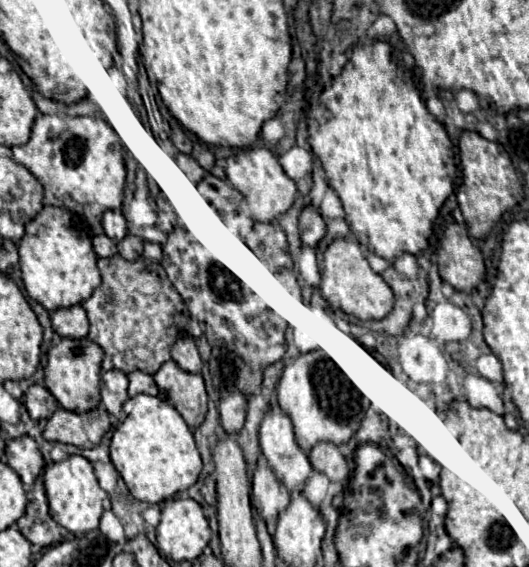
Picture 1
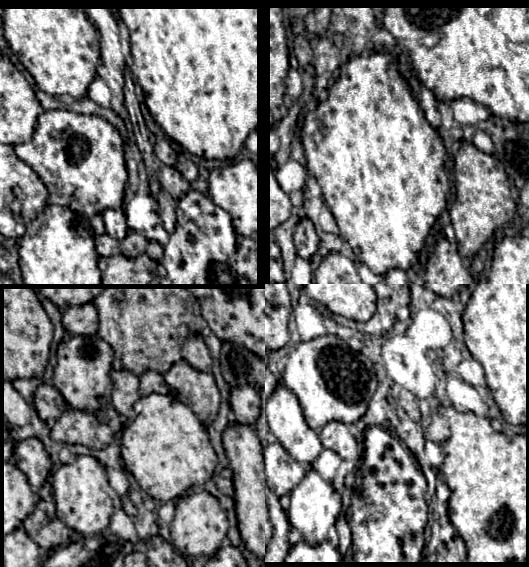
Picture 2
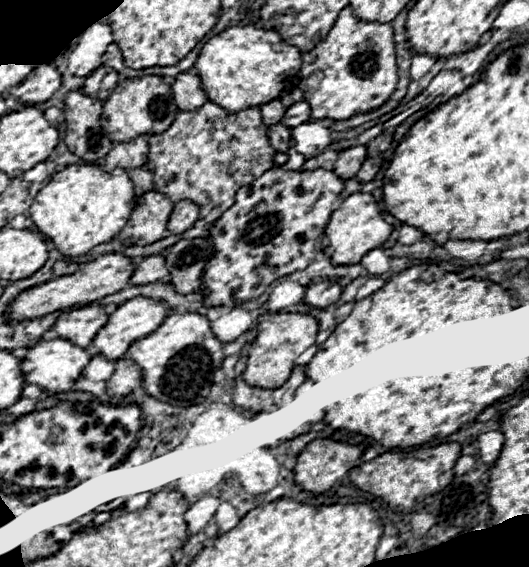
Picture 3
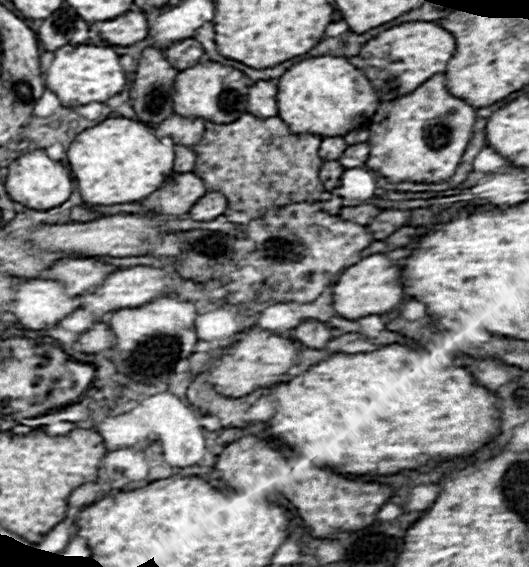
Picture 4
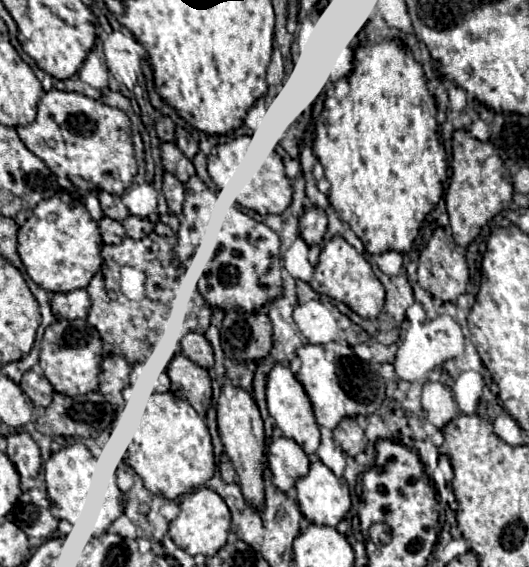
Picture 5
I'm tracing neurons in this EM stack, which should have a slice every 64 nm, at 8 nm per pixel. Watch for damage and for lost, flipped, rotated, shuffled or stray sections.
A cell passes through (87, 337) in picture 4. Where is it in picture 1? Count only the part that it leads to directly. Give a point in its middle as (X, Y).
(326, 458)

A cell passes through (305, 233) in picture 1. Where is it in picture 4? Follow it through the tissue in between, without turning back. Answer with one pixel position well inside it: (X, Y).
(313, 334)

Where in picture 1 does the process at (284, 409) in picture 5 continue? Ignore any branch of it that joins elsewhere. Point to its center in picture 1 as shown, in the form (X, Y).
(291, 466)

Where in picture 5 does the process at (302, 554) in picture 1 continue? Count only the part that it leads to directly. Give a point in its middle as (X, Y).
(324, 498)

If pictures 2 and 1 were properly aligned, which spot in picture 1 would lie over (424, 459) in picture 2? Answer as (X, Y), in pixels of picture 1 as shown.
(418, 474)

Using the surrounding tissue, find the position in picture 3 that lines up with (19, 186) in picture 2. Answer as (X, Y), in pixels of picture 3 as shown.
(310, 18)

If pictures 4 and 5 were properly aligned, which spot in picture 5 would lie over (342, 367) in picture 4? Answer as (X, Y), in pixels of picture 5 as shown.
(342, 196)

